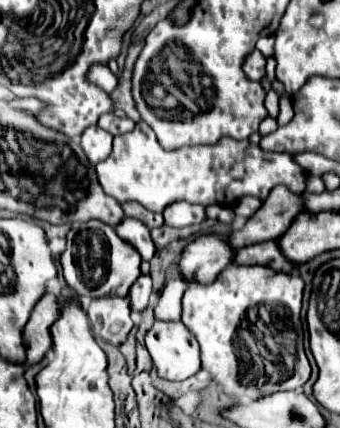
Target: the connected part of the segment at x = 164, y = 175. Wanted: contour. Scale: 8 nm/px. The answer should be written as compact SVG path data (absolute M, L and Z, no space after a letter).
M138 122L132 132L114 136L114 148L110 156L104 162L96 164L98 180L104 188L104 192L112 198L122 202L140 202L148 210L164 212L166 206L174 202L186 200L188 204L222 204L222 206L234 206L242 196L256 196L260 200L268 198L274 186L286 186L294 194L302 194L306 190L306 172L300 168L300 164L294 160L288 152L266 152L258 144L252 144L250 140L234 140L234 138L220 138L214 144L206 146L186 146L178 150L162 150L162 146L156 142L154 132L146 122Z

